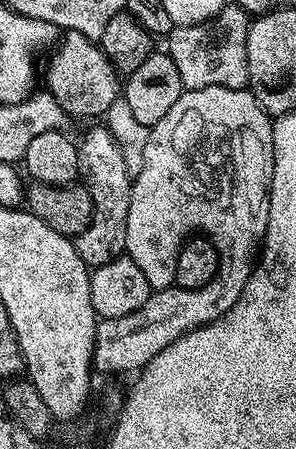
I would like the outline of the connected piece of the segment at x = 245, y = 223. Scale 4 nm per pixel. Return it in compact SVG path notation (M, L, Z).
M199 87L198 89L185 89L175 99L171 111L159 119L149 130L146 151L143 152L143 169L139 175L132 178L129 190L129 202L133 209L127 207L127 225L205 225L204 236L212 241L217 248L219 262L219 280L225 285L227 301L239 303L239 295L243 295L243 287L247 287L247 279L251 279L253 266L258 260L262 244L267 231L269 218L269 188L273 178L273 121L270 114L255 99L255 95L248 88L232 89L231 87Z

